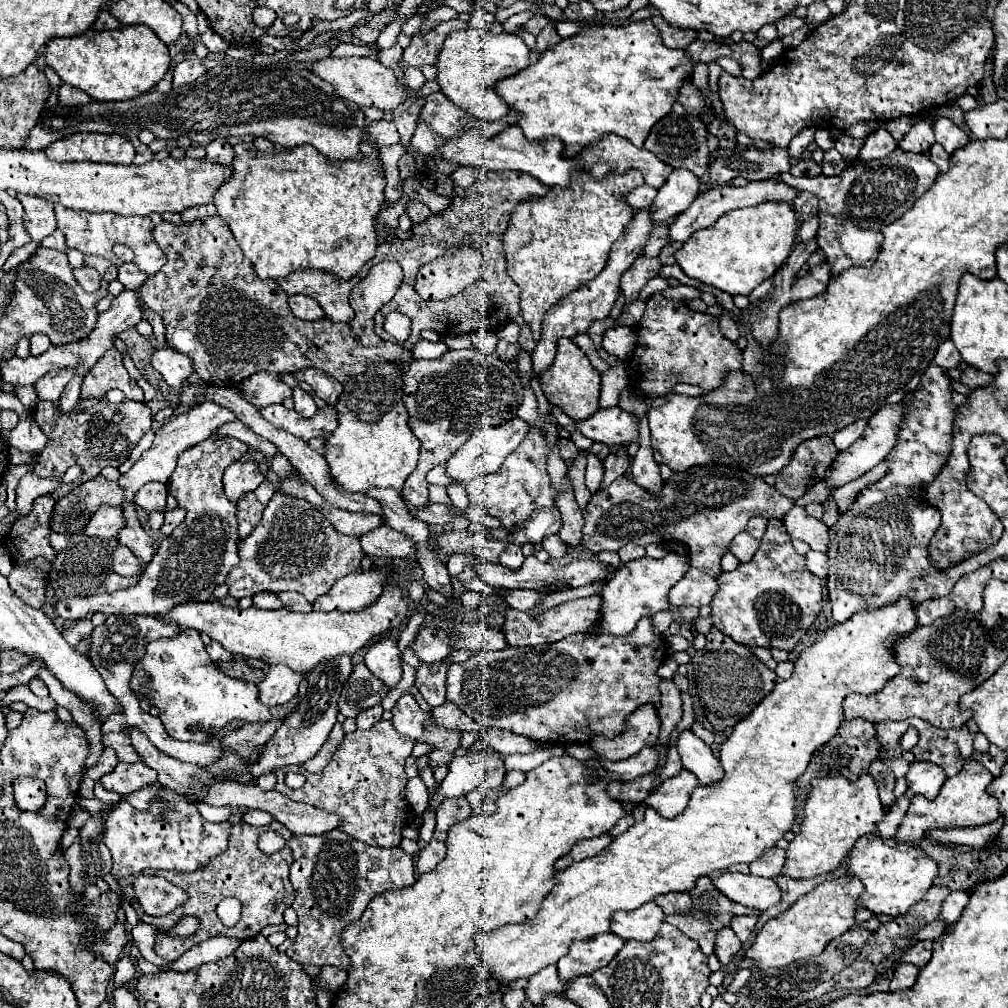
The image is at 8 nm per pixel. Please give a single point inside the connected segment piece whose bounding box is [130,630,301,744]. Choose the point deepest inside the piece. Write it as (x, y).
(195, 699)

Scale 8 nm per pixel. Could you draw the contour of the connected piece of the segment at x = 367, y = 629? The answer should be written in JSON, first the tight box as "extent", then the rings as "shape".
{"extent":[155,584,407,674],"shape":[[[389,584],[383,590],[383,596],[365,610],[359,612],[309,612],[297,614],[291,610],[259,610],[259,608],[229,608],[219,600],[209,602],[187,602],[175,606],[163,616],[155,616],[163,622],[175,622],[183,628],[193,628],[205,632],[211,640],[217,640],[227,652],[239,654],[245,658],[259,658],[267,664],[285,664],[295,672],[309,674],[317,662],[335,658],[337,654],[353,656],[363,648],[373,636],[387,634],[397,630],[407,618],[407,602],[399,586]]]}

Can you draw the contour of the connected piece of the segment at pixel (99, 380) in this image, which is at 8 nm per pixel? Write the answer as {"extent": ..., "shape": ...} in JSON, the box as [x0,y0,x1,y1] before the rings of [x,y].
{"extent":[81,348,143,402],"shape":[[[117,348],[107,350],[99,362],[89,370],[81,386],[81,398],[103,398],[107,390],[119,388],[129,400],[143,402],[143,390],[129,378],[123,358]]]}

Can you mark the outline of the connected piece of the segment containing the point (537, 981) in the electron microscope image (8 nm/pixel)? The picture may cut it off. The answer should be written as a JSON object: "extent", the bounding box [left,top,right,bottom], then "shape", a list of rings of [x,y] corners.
{"extent":[525,966,565,1006],"shape":[[[547,966],[541,972],[537,972],[535,976],[531,976],[527,980],[525,986],[525,996],[531,1000],[531,1004],[535,1006],[543,1006],[545,996],[547,994],[561,994],[565,988],[557,976],[557,968],[555,966]]]}

